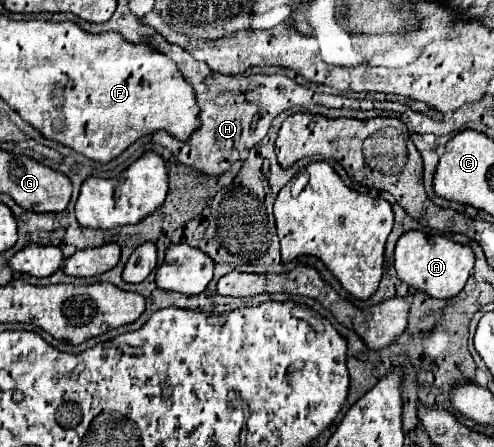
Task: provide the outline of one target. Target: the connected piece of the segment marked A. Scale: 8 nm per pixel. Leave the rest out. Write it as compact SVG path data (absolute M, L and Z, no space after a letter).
M406 231L394 251L394 269L398 277L410 287L424 291L430 297L450 299L462 291L472 269L474 269L474 251L468 245L454 243L444 235L428 237L422 231Z

